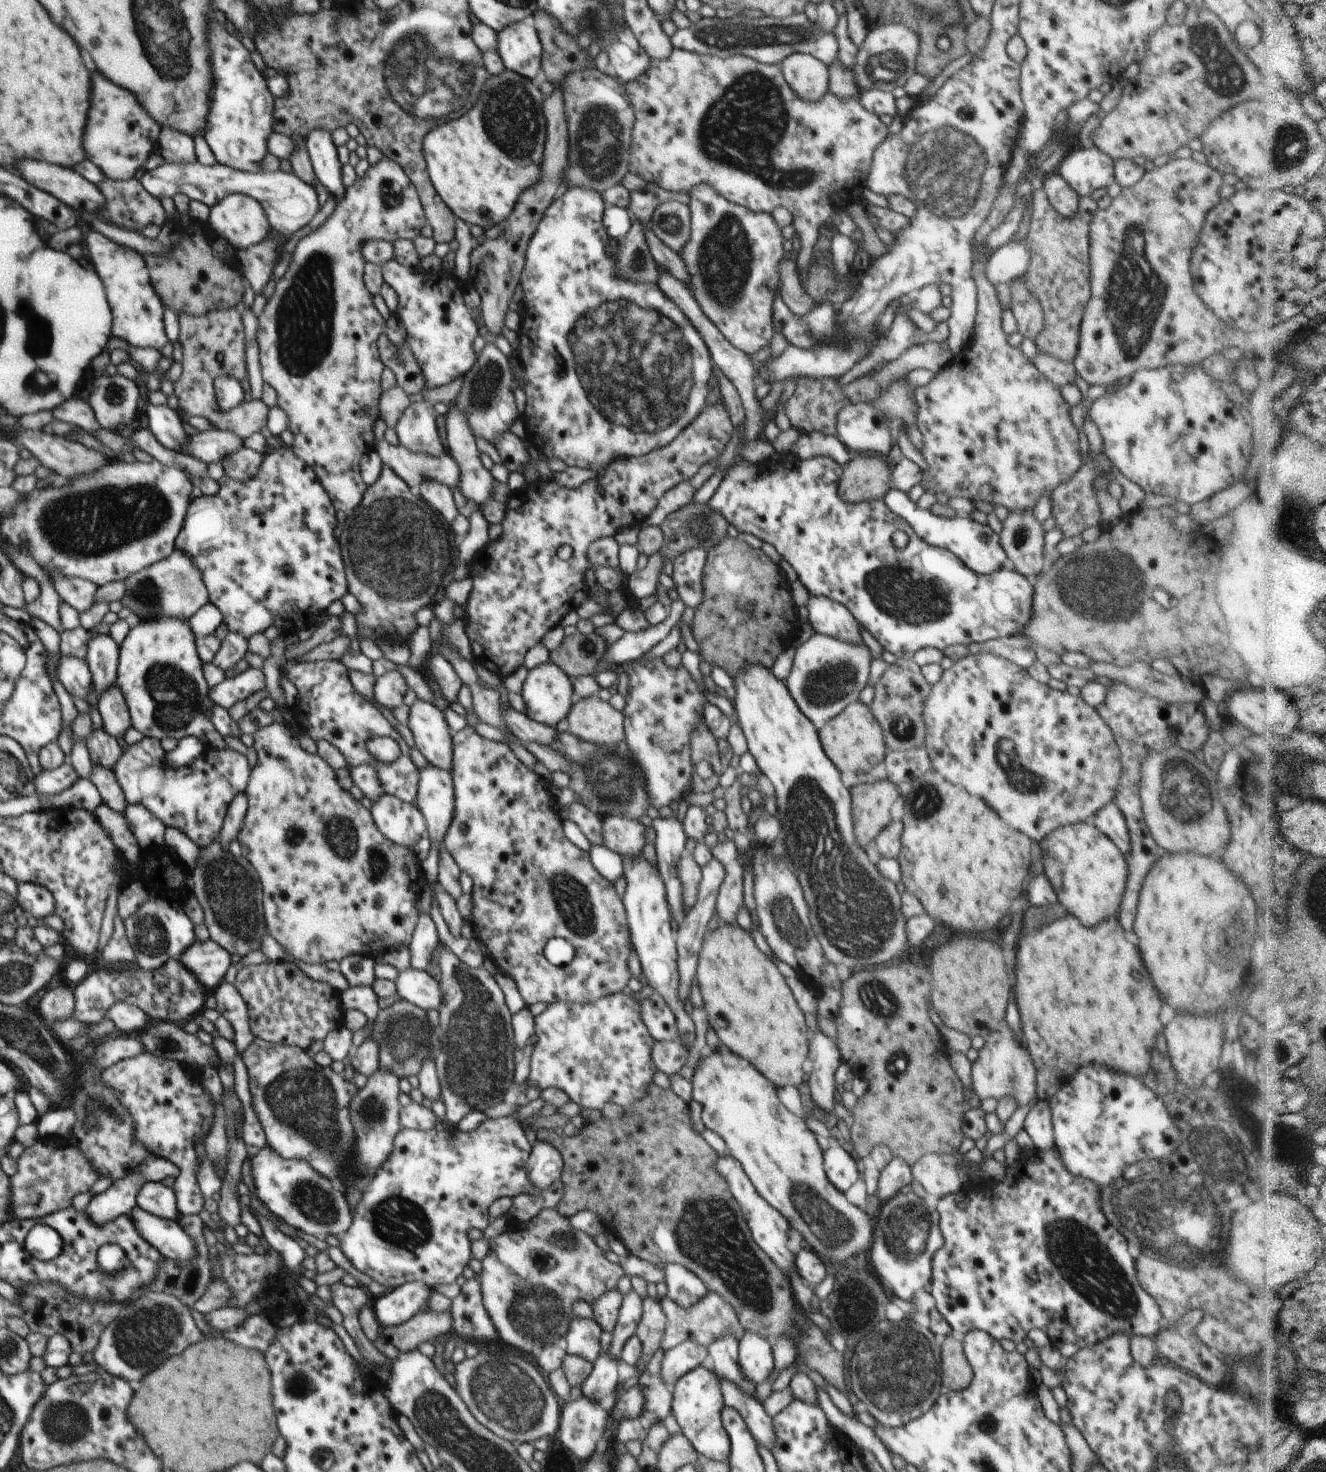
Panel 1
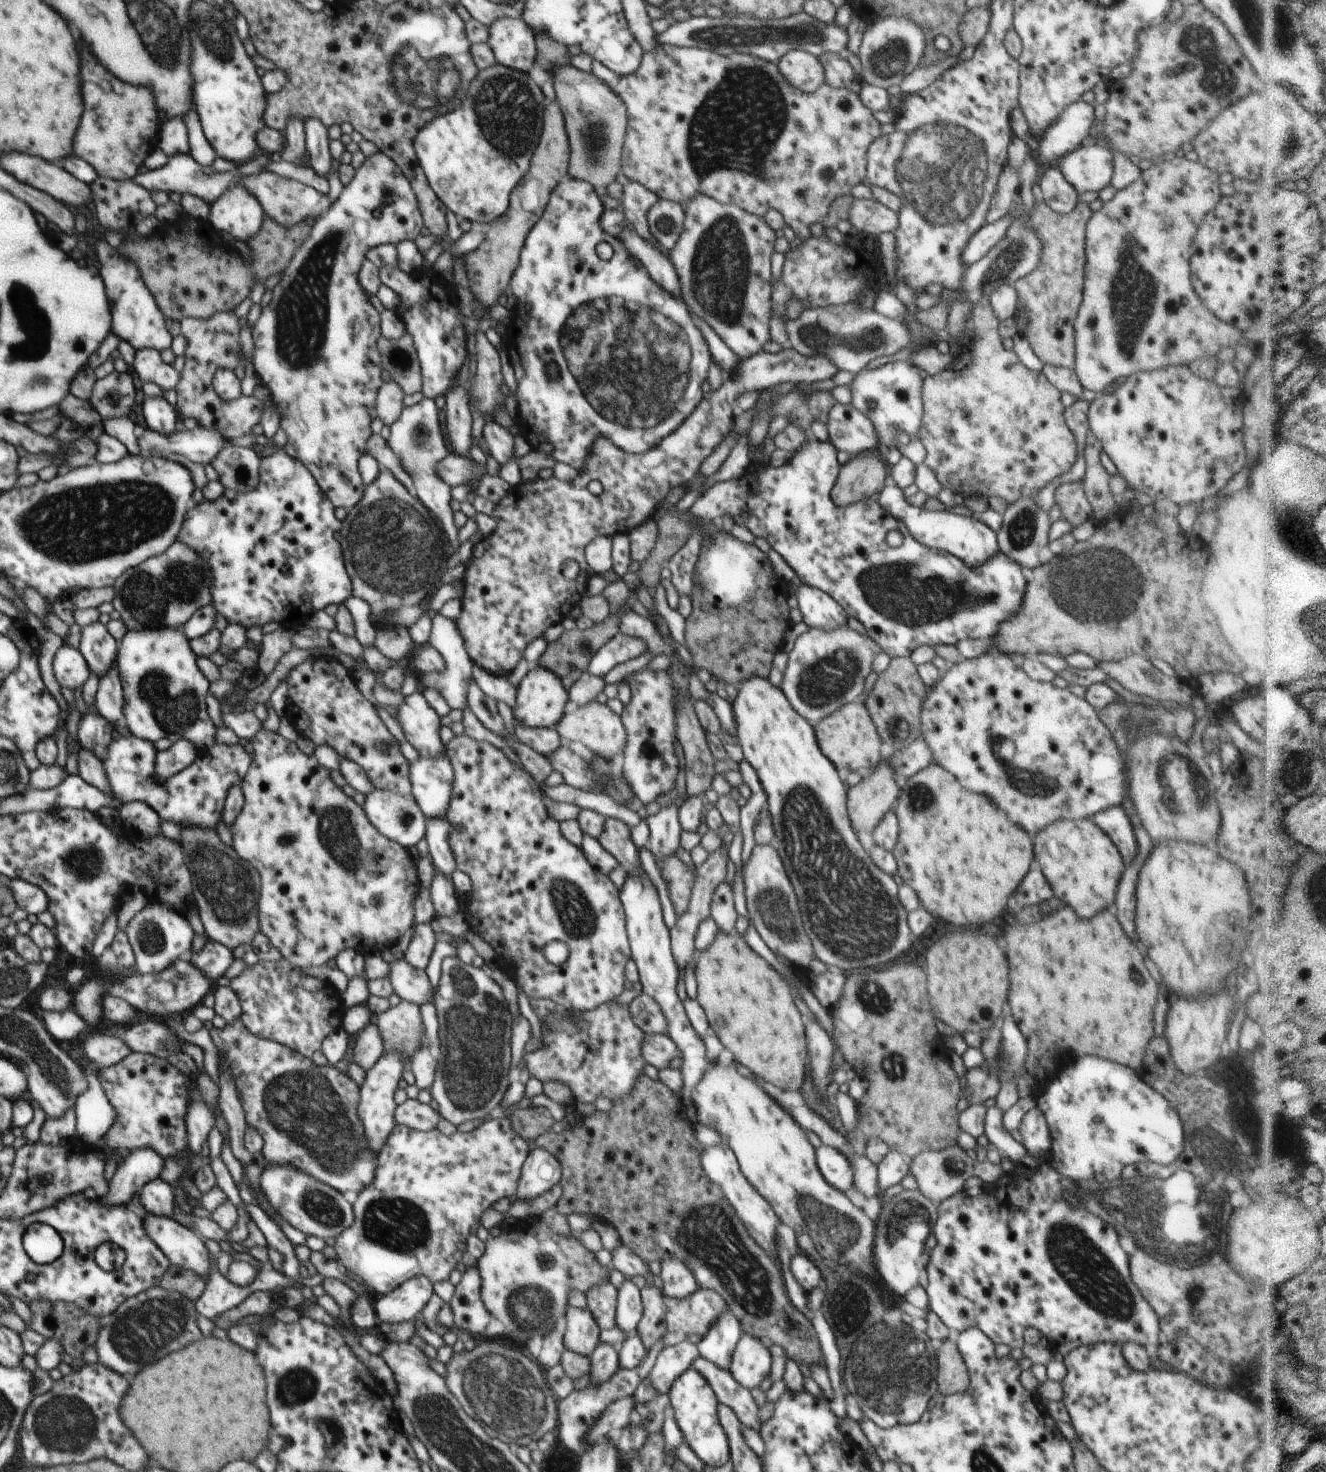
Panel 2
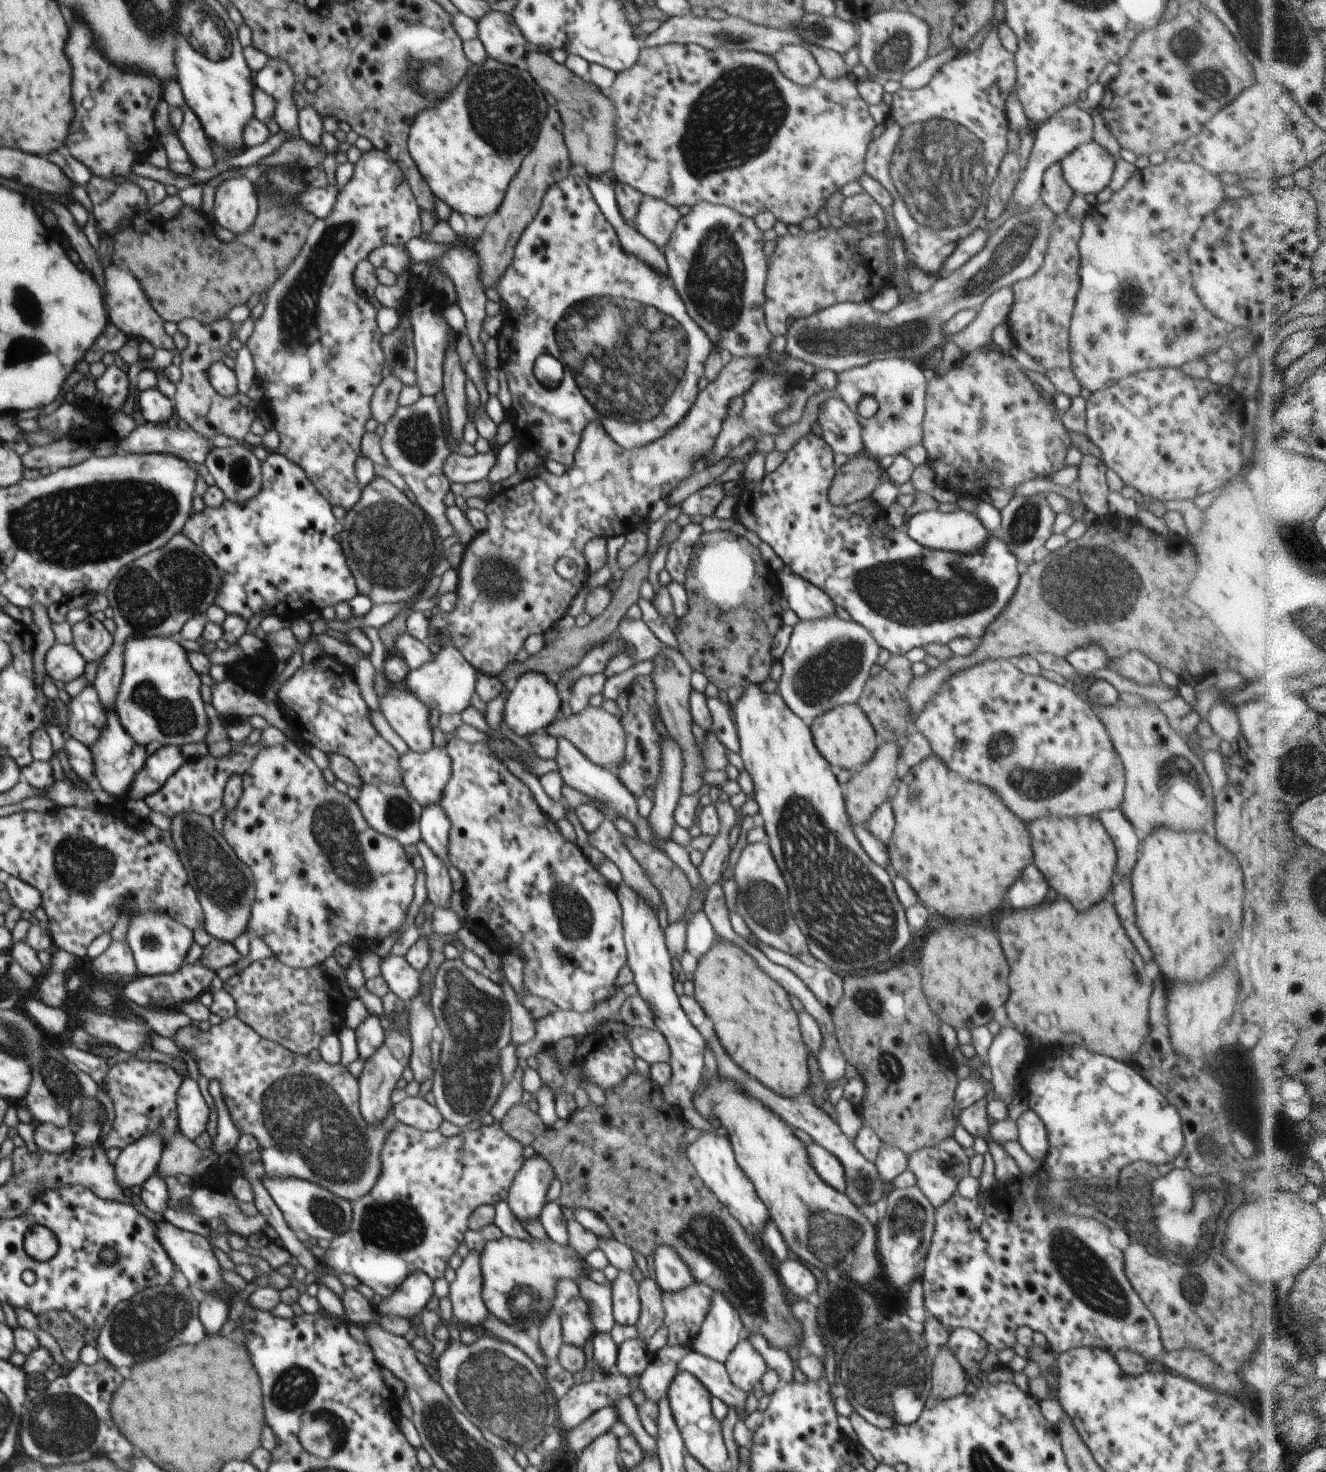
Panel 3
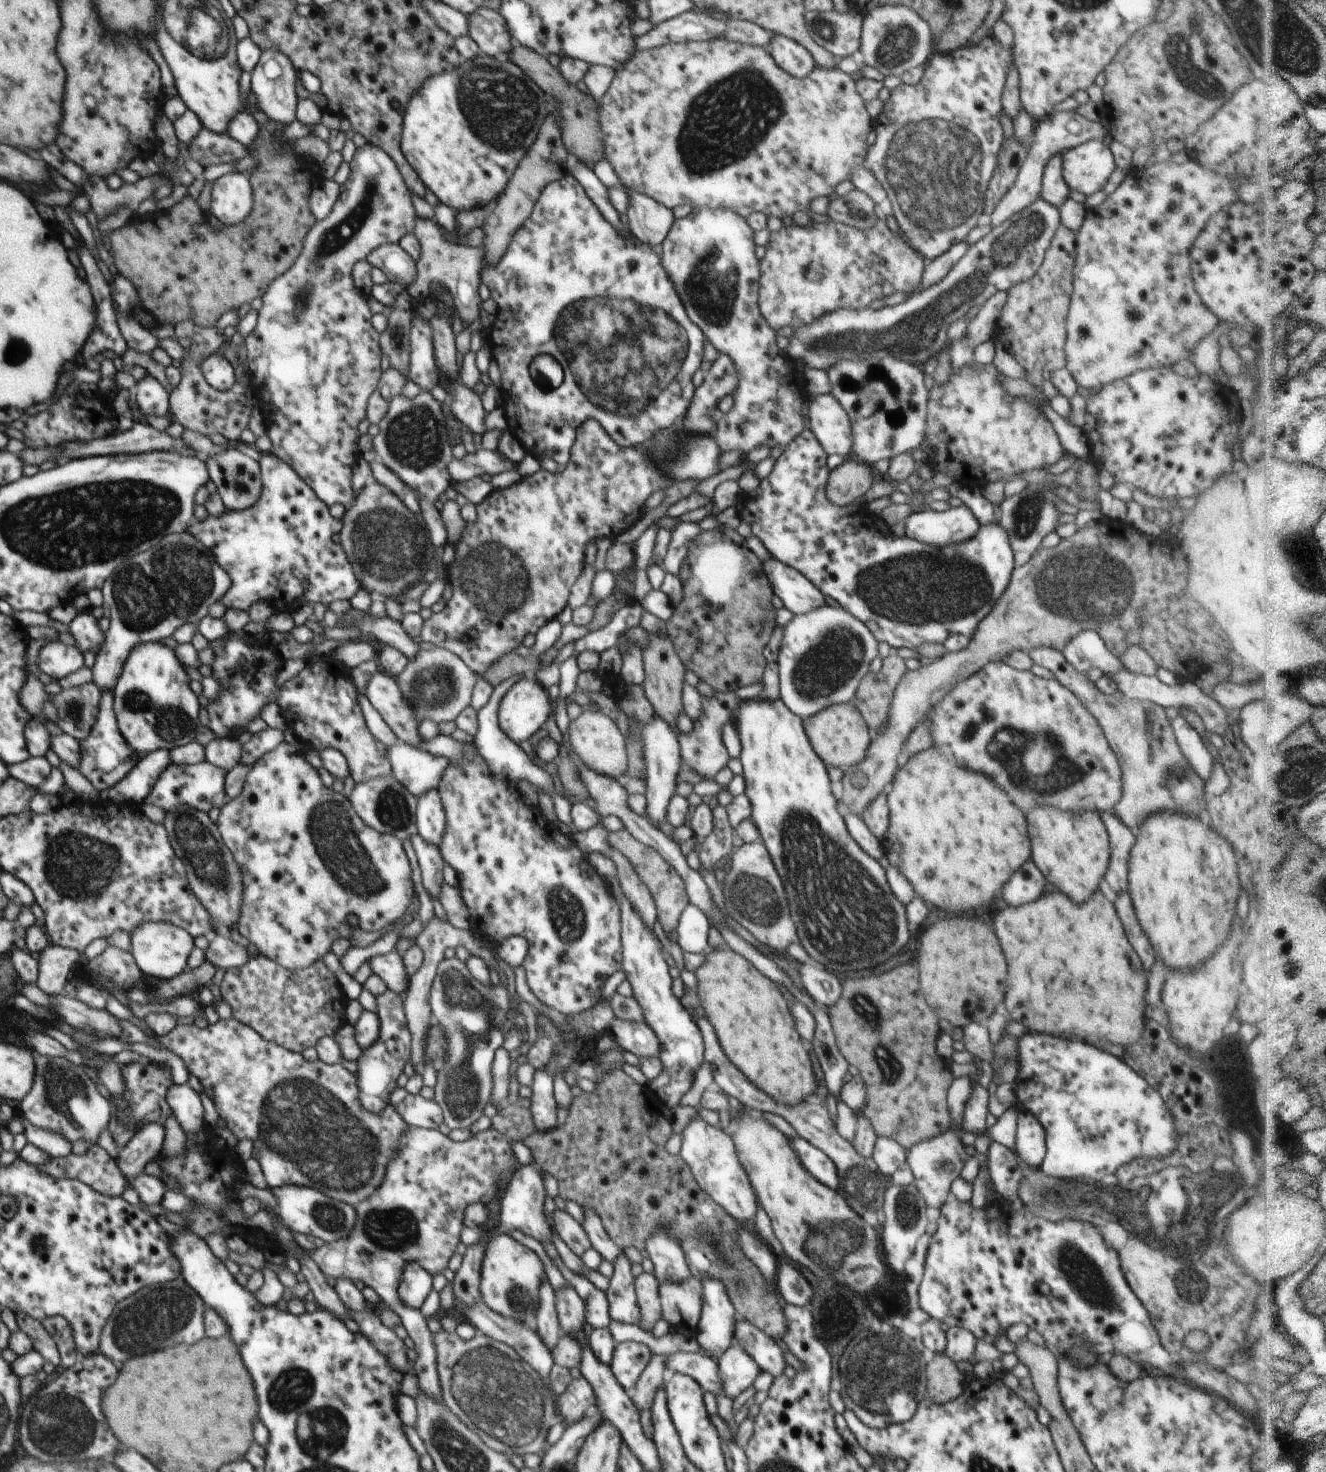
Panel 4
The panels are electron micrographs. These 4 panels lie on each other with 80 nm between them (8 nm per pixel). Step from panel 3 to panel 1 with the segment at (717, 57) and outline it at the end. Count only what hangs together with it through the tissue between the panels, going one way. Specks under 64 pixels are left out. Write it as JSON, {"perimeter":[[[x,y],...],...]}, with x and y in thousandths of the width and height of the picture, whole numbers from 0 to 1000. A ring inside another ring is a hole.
{"perimeter":[[[508,33],[506,37],[500,41],[491,39],[490,45],[486,50],[483,54],[471,56],[471,59],[479,76],[474,109],[475,118],[482,118],[488,124],[496,126],[505,130],[520,132],[522,127],[526,125],[534,124],[542,130],[542,132],[569,144],[581,145],[585,141],[594,141],[598,145],[598,152],[602,156],[600,159],[611,162],[609,164],[605,164],[605,168],[614,168],[618,160],[617,158],[618,154],[624,151],[630,144],[651,136],[650,130],[653,127],[659,103],[671,92],[670,86],[663,81],[663,79],[655,76],[647,67],[635,68],[624,63],[617,69],[608,69],[595,59],[588,44],[572,43],[561,37],[554,37],[545,40],[538,37],[529,37]]]}

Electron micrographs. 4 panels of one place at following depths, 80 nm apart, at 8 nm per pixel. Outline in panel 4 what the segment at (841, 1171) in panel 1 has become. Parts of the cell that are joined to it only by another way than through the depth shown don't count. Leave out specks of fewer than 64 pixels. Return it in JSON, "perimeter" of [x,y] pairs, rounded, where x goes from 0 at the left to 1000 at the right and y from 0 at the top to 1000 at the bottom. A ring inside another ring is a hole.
{"perimeter":[[[595,773],[597,781],[599,781],[604,787],[606,793],[611,798],[622,804],[624,807],[628,807],[630,809],[633,808],[634,802],[632,799],[631,792],[629,789],[618,780],[611,777],[607,773]]]}

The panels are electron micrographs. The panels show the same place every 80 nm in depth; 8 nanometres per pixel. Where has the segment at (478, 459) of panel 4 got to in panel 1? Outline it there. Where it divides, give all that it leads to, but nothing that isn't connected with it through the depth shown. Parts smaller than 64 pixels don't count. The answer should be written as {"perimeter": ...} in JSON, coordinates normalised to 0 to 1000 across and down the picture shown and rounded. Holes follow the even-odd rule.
{"perimeter":[[[291,299],[284,300],[283,306],[290,317],[293,316],[303,324],[314,336],[317,336],[320,327],[329,327],[340,332],[345,329],[346,315],[336,306],[330,310],[313,308],[303,302],[296,303]]]}

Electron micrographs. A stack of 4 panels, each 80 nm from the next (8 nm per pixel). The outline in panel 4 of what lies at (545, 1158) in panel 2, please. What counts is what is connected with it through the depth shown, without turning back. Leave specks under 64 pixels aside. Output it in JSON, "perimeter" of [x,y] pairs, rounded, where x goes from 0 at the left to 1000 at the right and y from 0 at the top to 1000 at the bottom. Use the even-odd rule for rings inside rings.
{"perimeter":[[[402,789],[393,791],[387,798],[385,802],[382,804],[382,808],[378,814],[376,819],[378,832],[376,834],[379,838],[383,839],[385,836],[393,836],[402,840],[404,842],[416,842],[416,833],[412,829],[410,821],[412,811],[408,796],[407,792]]]}

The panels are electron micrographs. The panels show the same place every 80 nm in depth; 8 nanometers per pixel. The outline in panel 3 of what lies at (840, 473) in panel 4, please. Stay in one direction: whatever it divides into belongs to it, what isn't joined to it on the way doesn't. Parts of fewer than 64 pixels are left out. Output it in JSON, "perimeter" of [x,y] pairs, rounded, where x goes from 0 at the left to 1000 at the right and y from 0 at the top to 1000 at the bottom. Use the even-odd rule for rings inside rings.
{"perimeter":[[[644,310],[630,320],[624,334],[629,344],[642,343],[658,336],[664,328],[665,317],[659,310]]]}

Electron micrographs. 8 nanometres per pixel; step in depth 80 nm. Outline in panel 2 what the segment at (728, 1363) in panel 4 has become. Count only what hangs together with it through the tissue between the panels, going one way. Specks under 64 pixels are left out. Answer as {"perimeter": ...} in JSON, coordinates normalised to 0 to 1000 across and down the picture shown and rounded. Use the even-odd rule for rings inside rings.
{"perimeter":[[[560,905],[551,927],[554,938],[565,945],[580,935],[581,918],[578,912],[566,906]]]}

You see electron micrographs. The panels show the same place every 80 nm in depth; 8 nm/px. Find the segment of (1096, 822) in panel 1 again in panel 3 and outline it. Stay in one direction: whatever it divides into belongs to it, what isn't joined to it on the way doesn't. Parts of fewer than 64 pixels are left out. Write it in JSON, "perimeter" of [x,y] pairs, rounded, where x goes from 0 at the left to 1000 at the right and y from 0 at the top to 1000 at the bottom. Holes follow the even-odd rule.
{"perimeter":[[[845,549],[829,552],[825,556],[833,560],[841,573],[842,580],[841,598],[845,595],[852,594],[859,582],[860,575],[860,571],[857,567],[854,560]]]}

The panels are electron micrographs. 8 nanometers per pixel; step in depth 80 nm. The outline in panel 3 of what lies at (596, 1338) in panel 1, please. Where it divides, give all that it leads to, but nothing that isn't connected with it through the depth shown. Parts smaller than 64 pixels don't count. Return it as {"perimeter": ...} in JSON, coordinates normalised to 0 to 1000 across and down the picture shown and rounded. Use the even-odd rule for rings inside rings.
{"perimeter":[[[436,882],[428,884],[428,886],[424,889],[425,912],[440,917],[442,912],[445,912],[447,910],[447,907],[449,906],[443,887],[439,882]]]}

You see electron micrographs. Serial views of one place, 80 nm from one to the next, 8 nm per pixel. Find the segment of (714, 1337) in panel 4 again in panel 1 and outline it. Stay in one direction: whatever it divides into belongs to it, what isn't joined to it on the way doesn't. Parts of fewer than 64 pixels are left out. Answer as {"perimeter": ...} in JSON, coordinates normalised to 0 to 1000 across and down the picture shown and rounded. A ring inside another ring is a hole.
{"perimeter":[[[550,906],[534,914],[538,924],[538,932],[547,938],[553,939],[558,944],[566,949],[569,948],[570,940],[564,938],[558,928],[557,910]]]}

